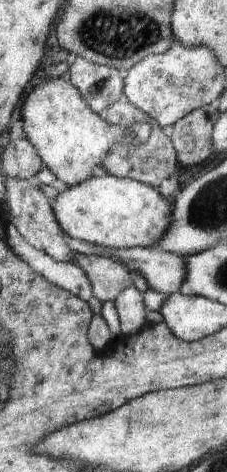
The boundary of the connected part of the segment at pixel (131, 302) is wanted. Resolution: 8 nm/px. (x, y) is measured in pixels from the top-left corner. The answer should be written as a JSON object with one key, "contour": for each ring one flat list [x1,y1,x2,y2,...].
{"contour":[[133,285,126,287,118,295,114,305,120,317,120,329,123,335,135,334,148,322,149,312,143,304,142,295]]}

